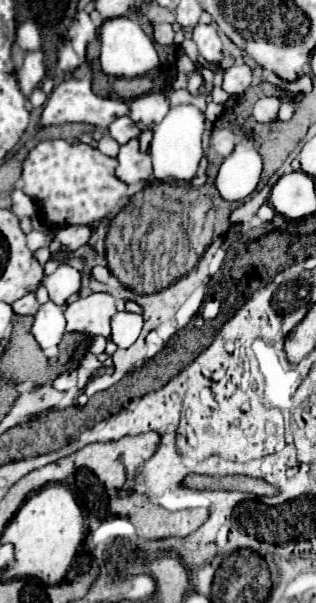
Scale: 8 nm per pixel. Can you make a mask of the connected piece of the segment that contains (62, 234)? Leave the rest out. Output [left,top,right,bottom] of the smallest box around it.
[50,225,96,255]

